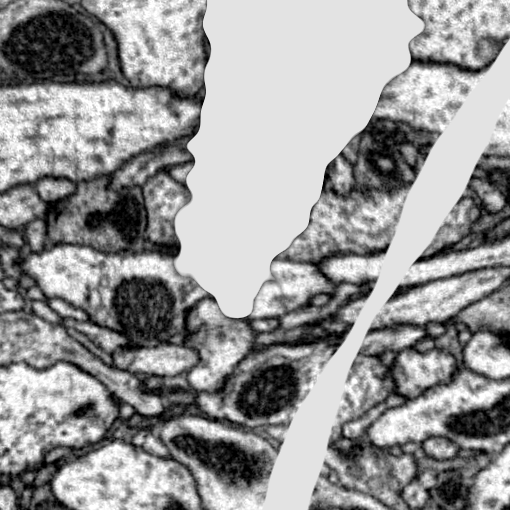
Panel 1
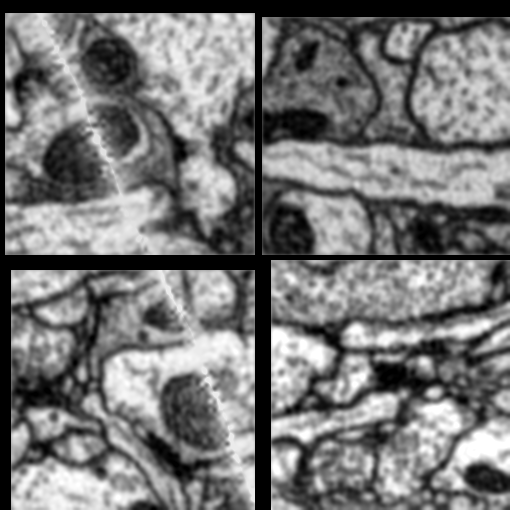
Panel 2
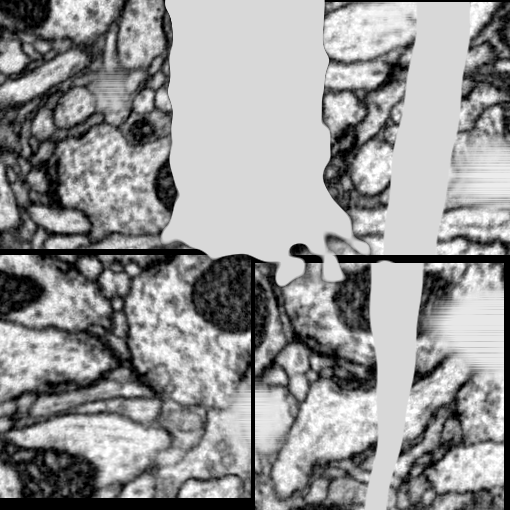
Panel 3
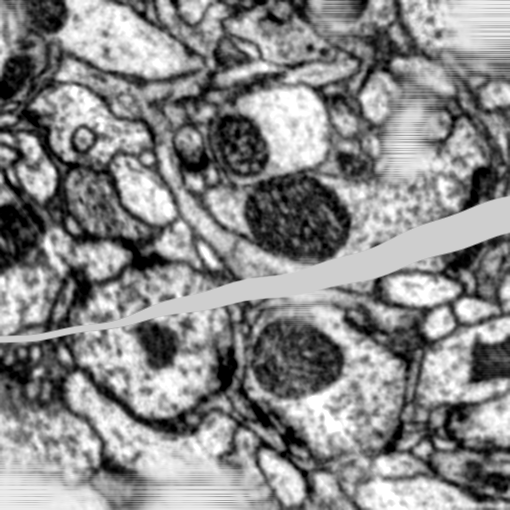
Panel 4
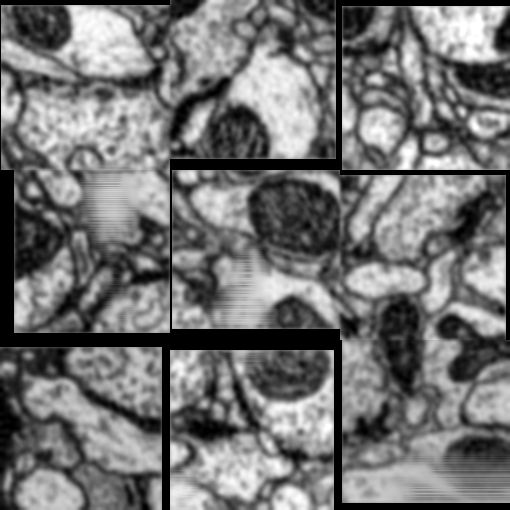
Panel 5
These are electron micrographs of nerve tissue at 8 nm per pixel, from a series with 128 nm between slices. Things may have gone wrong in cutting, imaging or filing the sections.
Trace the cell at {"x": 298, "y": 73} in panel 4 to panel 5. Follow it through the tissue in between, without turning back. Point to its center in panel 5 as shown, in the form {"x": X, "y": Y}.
{"x": 376, "y": 79}

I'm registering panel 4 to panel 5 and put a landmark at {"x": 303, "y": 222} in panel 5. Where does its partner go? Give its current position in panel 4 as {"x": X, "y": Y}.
{"x": 299, "y": 223}

